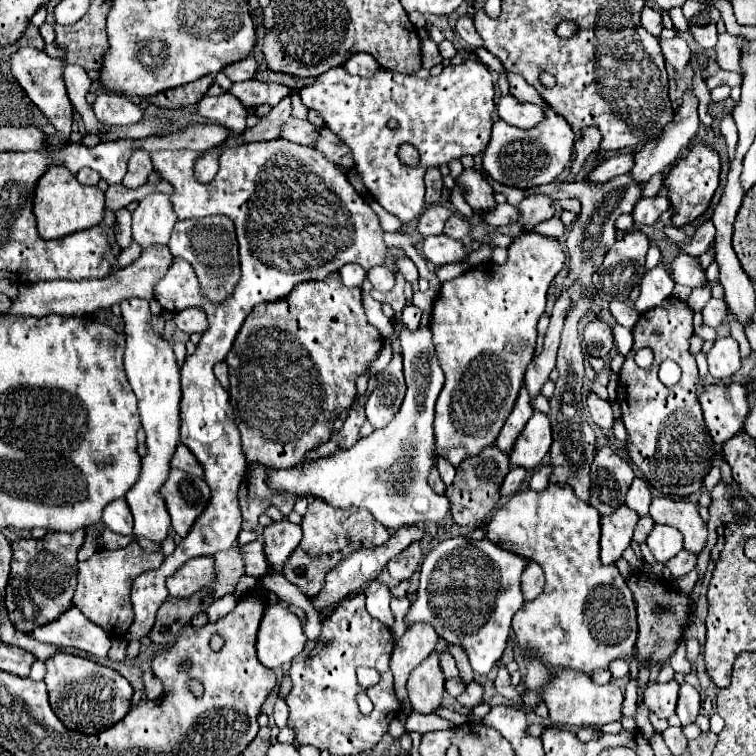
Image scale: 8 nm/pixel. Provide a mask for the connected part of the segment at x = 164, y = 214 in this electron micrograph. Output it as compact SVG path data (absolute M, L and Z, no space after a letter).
M148 194L132 212L132 238L142 250L154 244L168 244L176 220L166 194Z

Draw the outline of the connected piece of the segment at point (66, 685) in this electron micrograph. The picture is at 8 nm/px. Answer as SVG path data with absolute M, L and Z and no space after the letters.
M58 652L46 660L46 676L50 708L60 722L80 734L98 734L126 716L130 710L132 686L116 670L110 670L98 662L82 656Z

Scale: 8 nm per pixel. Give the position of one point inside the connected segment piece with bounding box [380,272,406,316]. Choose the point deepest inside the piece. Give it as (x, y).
(395, 297)

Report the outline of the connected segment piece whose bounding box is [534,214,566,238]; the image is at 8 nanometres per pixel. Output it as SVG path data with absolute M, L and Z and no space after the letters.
M552 216L550 220L546 222L540 222L534 232L544 232L544 236L554 236L554 238L562 238L564 232L566 232L566 226L560 222L560 216Z

